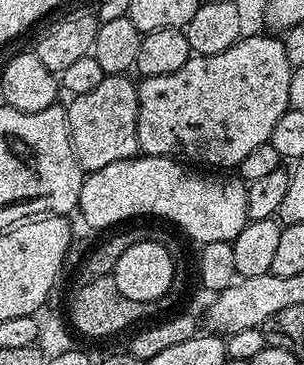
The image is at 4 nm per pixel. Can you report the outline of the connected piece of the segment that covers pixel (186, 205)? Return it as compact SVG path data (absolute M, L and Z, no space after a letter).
M136 155L109 163L109 167L101 167L84 176L77 213L83 216L85 224L107 230L115 227L110 225L118 221L152 213L172 221L176 230L183 229L184 238L192 237L200 246L233 242L248 223L247 186L235 175L206 177L203 173L206 172L196 171L173 157Z

